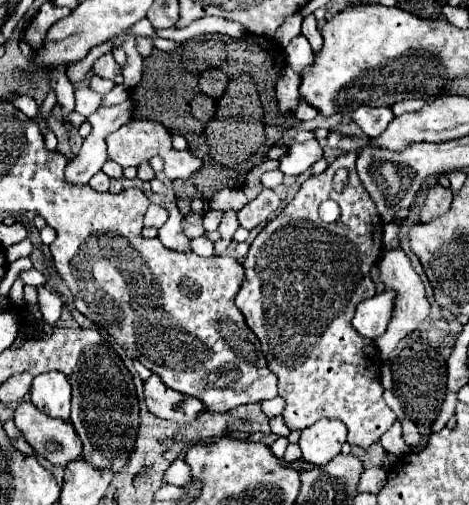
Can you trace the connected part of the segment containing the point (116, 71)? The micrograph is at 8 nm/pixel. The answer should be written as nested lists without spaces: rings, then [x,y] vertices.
[[[110,53],[108,55],[102,55],[100,59],[96,59],[96,63],[94,63],[92,69],[94,69],[96,75],[100,75],[104,79],[110,79],[116,85],[122,83],[122,69],[116,65],[116,61],[114,61],[114,57]]]

